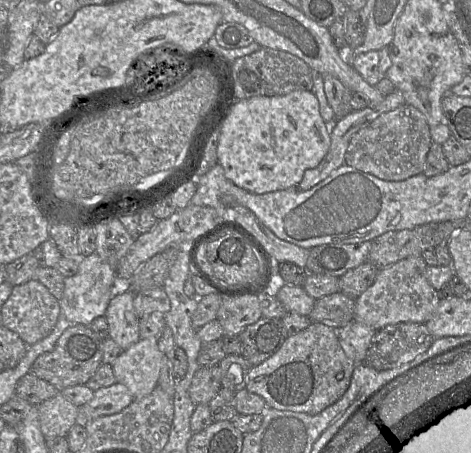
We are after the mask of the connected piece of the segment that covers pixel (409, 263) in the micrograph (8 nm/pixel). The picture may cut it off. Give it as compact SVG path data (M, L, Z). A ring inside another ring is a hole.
M422 255L410 256L380 268L374 282L355 299L355 318L376 330L401 322L426 323L436 313L441 301L440 291L426 278Z

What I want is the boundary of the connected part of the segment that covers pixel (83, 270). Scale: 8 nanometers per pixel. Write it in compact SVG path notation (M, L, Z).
M96 252L83 257L78 272L74 276L65 277L64 292L59 300L60 314L72 324L90 326L95 318L105 317L112 296L125 283L120 282L120 278L116 275L116 268L104 261Z

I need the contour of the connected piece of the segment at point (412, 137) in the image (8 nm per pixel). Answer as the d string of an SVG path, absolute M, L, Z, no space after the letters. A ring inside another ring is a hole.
M403 104L381 114L352 136L345 154L345 164L384 181L403 181L423 173L432 144L430 126L415 107Z

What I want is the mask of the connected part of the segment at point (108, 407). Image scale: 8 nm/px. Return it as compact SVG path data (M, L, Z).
M119 383L103 387L94 392L93 398L79 407L79 421L88 421L100 416L122 411L134 401L129 389Z

